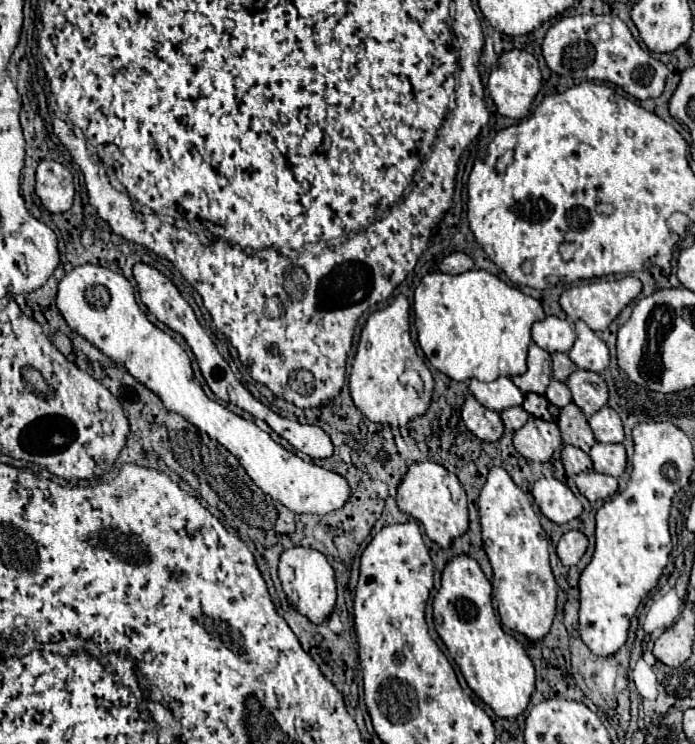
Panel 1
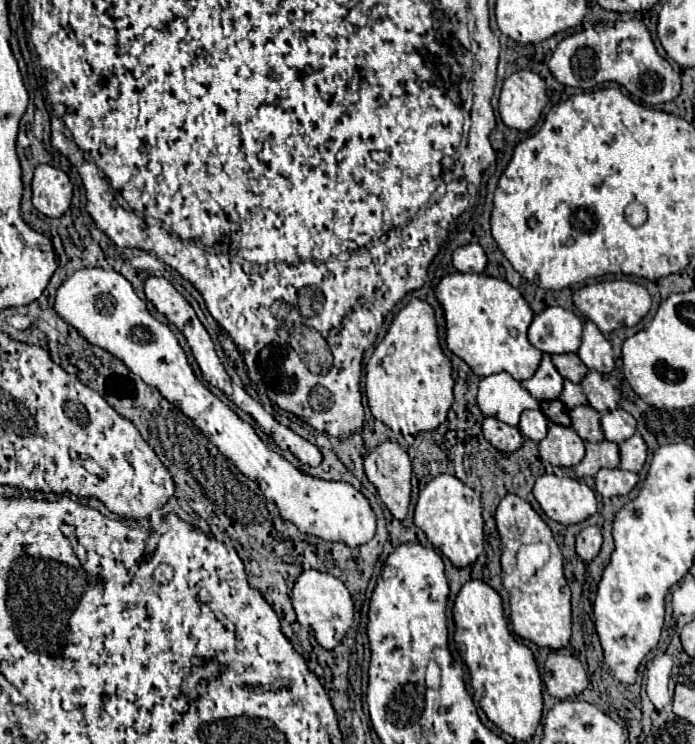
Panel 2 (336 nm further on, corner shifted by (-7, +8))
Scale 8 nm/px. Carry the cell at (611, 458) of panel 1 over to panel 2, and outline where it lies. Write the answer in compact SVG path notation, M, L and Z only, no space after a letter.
M635 433L631 439L623 441L619 445L619 451L621 451L621 469L625 471L633 471L633 473L639 473L647 461L647 445L645 441L641 439L639 433Z

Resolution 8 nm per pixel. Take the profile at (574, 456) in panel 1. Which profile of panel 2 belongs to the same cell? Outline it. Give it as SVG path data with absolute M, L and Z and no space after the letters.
M611 441L601 443L585 443L587 453L585 459L575 467L579 477L593 477L603 467L619 467L619 447Z

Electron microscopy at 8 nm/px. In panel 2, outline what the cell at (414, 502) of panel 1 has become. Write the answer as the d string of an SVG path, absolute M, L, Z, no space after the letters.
M439 475L419 493L415 505L415 525L455 567L467 567L483 553L481 501L475 491L455 475Z

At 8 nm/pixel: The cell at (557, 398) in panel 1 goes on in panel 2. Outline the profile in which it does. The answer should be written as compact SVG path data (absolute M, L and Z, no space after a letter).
M565 381L565 387L563 387L563 393L561 393L559 401L565 403L565 407L571 411L577 405L585 405L587 403L587 397L583 395L583 391L581 391L581 387L577 383Z

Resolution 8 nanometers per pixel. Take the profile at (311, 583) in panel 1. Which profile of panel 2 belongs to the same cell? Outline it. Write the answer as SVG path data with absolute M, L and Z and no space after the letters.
M315 569L303 571L299 575L299 579L293 587L293 609L297 613L297 621L303 627L311 629L317 643L327 651L335 649L341 643L341 639L351 629L353 615L355 615L353 601L351 601L351 595L349 595L345 583L329 573L321 573Z

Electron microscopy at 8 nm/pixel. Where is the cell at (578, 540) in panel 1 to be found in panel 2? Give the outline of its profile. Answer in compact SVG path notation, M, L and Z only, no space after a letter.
M585 527L579 535L577 535L577 555L589 563L597 557L599 549L601 549L601 543L603 543L603 537L601 537L601 531L599 527Z

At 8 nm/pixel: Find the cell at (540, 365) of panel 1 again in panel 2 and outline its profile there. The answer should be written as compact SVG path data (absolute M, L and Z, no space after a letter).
M545 353L541 359L539 369L535 371L535 375L529 381L521 383L537 401L549 401L549 399L557 399L561 395L563 389L563 377L559 375L559 371L553 367L551 357Z

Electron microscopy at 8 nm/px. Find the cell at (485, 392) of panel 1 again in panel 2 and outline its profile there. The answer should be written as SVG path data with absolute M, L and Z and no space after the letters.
M509 373L483 377L479 383L477 403L485 417L495 417L507 425L517 425L525 409L539 409L539 401L533 399Z

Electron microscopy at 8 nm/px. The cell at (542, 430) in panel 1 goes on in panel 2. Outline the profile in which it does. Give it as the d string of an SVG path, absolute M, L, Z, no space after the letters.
M549 423L547 437L539 443L539 453L551 465L575 467L585 457L585 443L571 427Z

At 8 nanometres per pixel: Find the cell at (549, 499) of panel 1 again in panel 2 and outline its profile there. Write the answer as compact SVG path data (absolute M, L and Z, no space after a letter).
M541 475L533 485L533 495L541 505L543 513L565 525L575 525L595 515L597 499L593 491L575 479Z

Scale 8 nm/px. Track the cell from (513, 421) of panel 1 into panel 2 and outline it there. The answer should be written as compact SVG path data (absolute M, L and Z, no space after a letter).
M539 409L537 411L525 411L521 415L521 421L519 421L519 431L525 437L539 443L547 435L547 425L549 425L549 421L545 419L545 415Z

